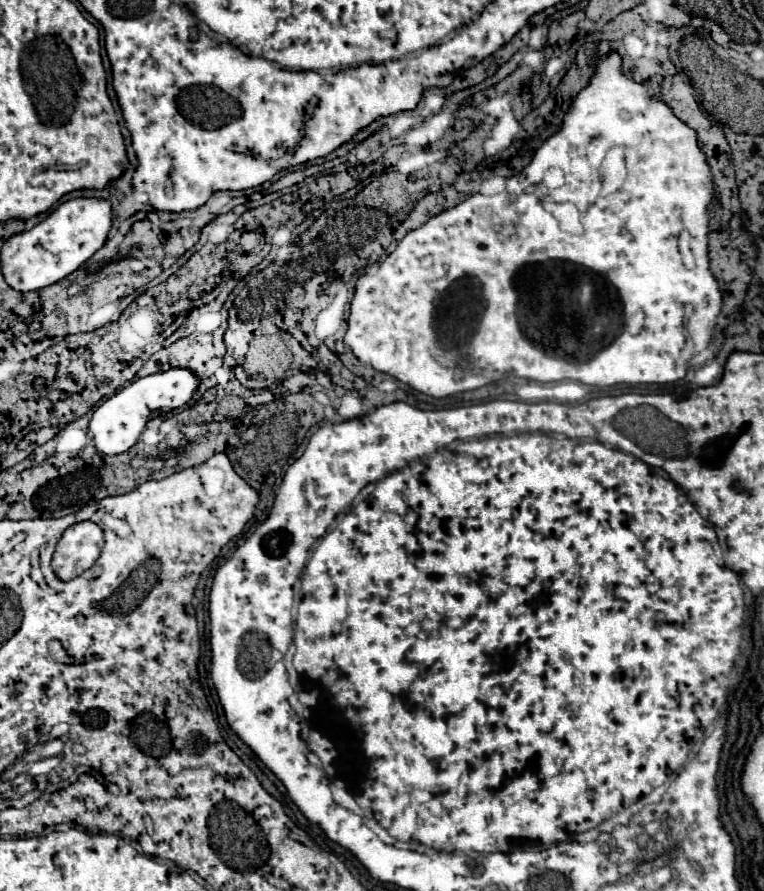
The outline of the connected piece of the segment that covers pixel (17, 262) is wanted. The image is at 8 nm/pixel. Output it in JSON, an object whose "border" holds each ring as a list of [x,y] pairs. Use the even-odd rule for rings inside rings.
{"border":[[[79,197],[61,203],[33,229],[17,233],[5,241],[1,249],[1,271],[5,281],[17,291],[39,291],[61,281],[103,247],[111,229],[111,219],[113,207],[107,199]]]}

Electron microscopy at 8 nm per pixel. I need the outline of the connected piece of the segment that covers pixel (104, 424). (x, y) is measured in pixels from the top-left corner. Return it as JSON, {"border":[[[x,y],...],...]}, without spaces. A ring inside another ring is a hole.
{"border":[[[171,369],[165,373],[155,373],[143,379],[135,379],[129,387],[121,389],[113,397],[105,399],[89,421],[89,433],[93,437],[95,449],[103,455],[119,455],[133,447],[145,429],[145,423],[157,415],[169,413],[185,405],[199,385],[199,375],[189,369]]]}

